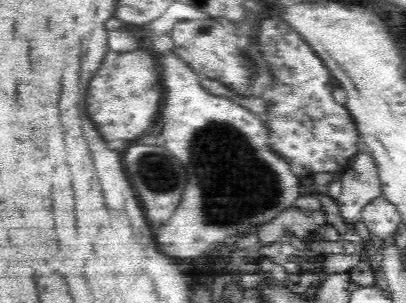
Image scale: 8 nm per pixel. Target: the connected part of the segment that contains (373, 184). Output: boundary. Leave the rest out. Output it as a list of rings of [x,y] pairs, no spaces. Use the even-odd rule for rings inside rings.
[[[362,149],[353,158],[341,180],[342,189],[336,199],[337,205],[347,222],[356,222],[364,205],[382,193],[379,169],[371,153]]]

